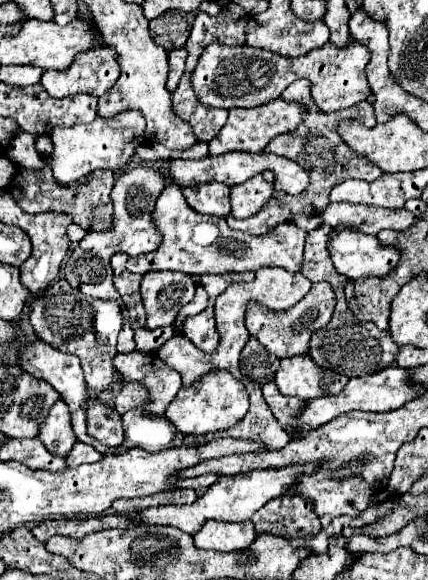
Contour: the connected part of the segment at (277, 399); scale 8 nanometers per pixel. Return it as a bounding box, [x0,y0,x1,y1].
[261,382,305,436]

